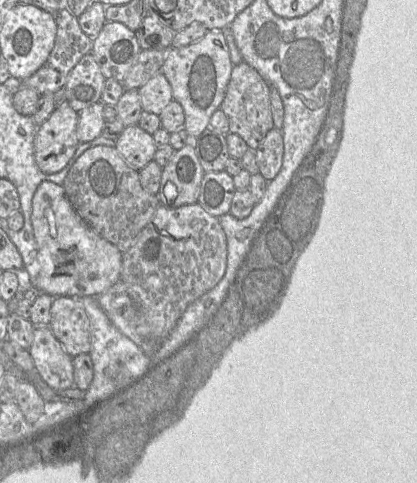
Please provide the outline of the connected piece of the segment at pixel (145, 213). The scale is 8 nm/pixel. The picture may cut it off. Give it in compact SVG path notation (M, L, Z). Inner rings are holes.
M101 145L86 150L72 165L72 167L66 175L66 178L63 181L62 186L64 188L67 199L73 206L76 213L82 218L82 220L98 235L117 246L123 252L128 250L131 247L131 245L136 241L142 229L151 221L156 209L161 205L156 194L154 195L147 192L141 186L139 180L139 171L133 169L130 165L128 165L127 162L120 155L120 153L116 150L116 148L112 146Z

